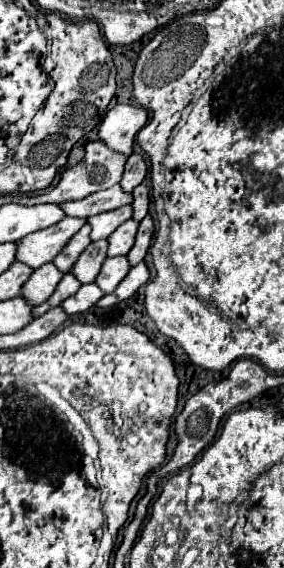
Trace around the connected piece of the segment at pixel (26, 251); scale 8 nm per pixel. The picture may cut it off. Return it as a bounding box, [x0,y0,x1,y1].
[16,217,86,269]

